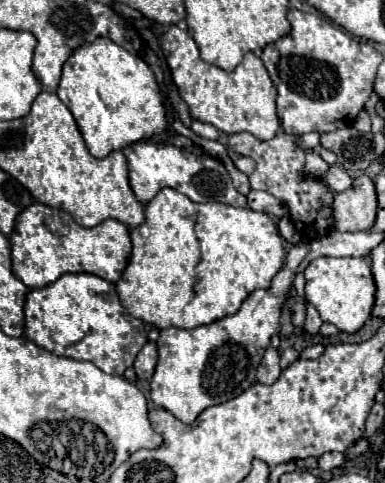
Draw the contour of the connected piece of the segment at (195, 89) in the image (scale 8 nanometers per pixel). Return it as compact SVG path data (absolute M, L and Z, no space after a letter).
M170 26L166 32L166 40L162 44L166 62L170 66L172 78L178 86L182 100L190 108L190 116L200 122L208 122L216 126L220 132L238 134L250 132L260 140L270 140L276 136L280 128L280 120L276 116L276 86L272 84L266 66L258 56L248 52L244 60L232 72L224 72L200 58L198 46L192 36L178 26Z

